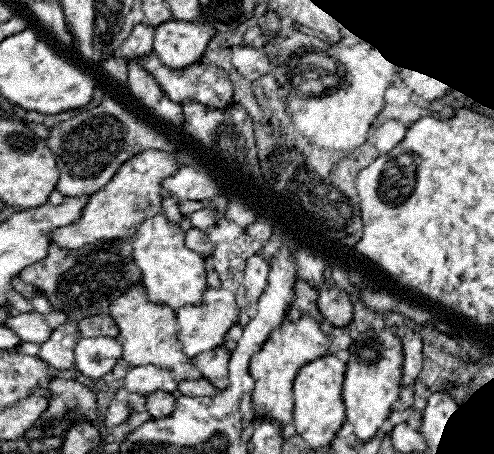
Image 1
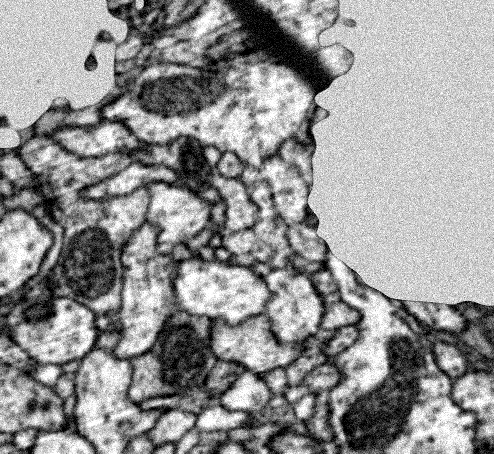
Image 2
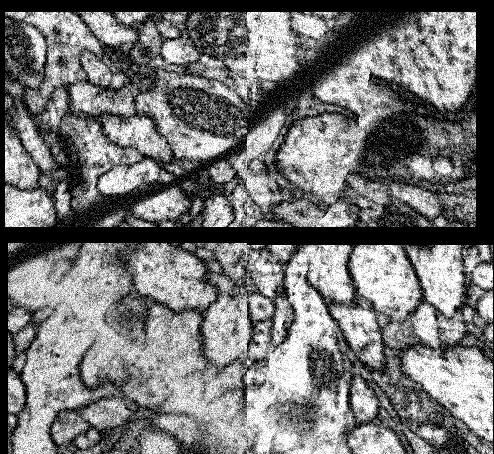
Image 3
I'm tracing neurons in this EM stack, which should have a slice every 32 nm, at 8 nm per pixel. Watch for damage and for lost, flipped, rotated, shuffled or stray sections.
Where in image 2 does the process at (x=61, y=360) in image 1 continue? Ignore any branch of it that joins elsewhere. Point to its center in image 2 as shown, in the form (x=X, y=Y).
(x=214, y=418)

